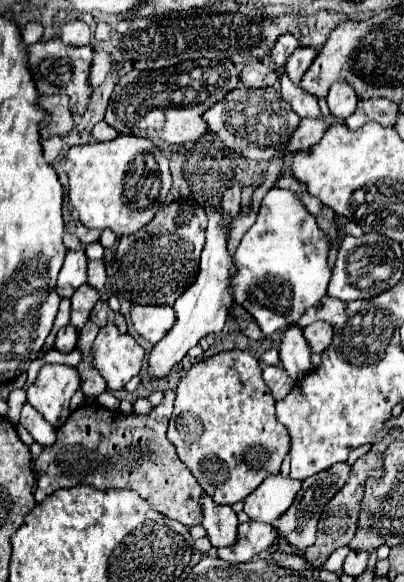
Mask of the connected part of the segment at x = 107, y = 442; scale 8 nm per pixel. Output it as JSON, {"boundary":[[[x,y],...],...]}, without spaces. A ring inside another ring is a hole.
{"boundary":[[[164,392],[164,402],[150,416],[122,416],[104,410],[98,404],[82,404],[70,414],[68,422],[56,430],[56,442],[42,450],[34,460],[36,502],[40,504],[60,488],[90,484],[98,490],[128,488],[138,492],[150,508],[182,522],[196,526],[202,522],[198,498],[204,494],[192,472],[180,462],[176,450],[166,438],[168,422],[174,408],[174,392]]]}

